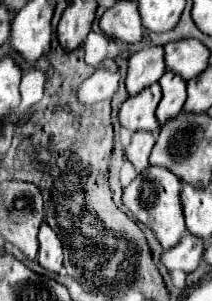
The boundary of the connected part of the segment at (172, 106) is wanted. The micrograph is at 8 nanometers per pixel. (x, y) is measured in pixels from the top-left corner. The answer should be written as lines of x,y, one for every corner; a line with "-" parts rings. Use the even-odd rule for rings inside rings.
166,72
160,80
162,86
162,100
156,108
156,118
158,124
164,126
168,120
176,118
182,112
182,106
186,102
186,82
178,78
178,74

